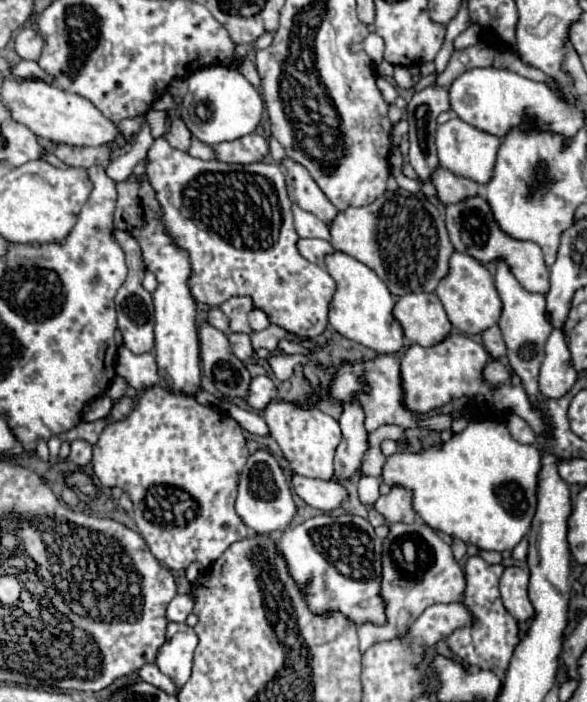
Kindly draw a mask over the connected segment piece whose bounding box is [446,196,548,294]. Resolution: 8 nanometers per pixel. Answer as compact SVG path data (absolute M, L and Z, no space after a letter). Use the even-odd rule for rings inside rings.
M474 196L474 198L468 198L466 202L446 206L446 228L448 228L454 250L468 254L480 262L494 262L498 258L504 258L524 290L538 292L538 294L548 292L548 268L544 264L540 246L534 242L520 242L506 236L496 224L492 210L484 198Z

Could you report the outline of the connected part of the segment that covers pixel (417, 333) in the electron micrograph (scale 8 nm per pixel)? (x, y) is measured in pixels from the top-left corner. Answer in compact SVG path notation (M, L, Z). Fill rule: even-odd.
M434 292L406 294L396 298L392 314L394 320L402 326L404 336L420 346L434 346L452 332L452 324L446 318L444 306L438 302Z

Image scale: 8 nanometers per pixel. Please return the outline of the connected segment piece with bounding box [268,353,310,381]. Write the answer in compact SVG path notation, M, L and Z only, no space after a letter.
M285 353L269 357L268 359L268 363L272 367L276 377L282 381L290 378L296 364L306 365L309 361L310 358L308 356L302 354L288 355Z

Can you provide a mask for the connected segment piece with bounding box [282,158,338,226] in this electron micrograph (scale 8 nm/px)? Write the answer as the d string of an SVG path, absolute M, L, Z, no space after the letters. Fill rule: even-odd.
M284 158L282 164L288 168L288 178L292 178L292 188L294 188L298 206L304 208L306 212L316 214L322 222L326 222L330 226L330 222L334 222L338 210L332 206L332 202L326 198L326 194L318 188L318 184L308 174L308 170L290 158Z

